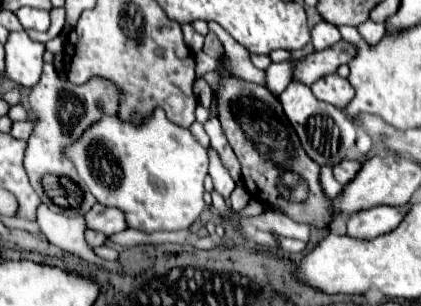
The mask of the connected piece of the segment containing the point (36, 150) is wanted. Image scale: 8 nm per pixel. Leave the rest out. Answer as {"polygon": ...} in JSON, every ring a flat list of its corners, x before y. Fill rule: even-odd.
{"polygon":[[43,65,43,75,41,81,31,89,29,93,29,113,33,117,33,131,31,137,27,141,27,149,25,149,25,171,29,175,31,187,37,191,37,195,41,197,41,201,53,209,55,213,63,213,69,217,75,215,85,215,93,203,97,201,85,187,85,183,79,179,75,165,65,157,65,147,69,147,77,137,81,137,91,125,95,125,103,115,113,115,117,112,119,90,110,81,101,81,101,79,93,79,85,85,73,85,69,81,61,81,59,75,55,73,53,65],[45,175,59,175,59,177,69,177,71,181,77,181,77,185,83,189,83,205,77,209,63,209,59,205,55,205,43,191,41,187,41,179]]}

